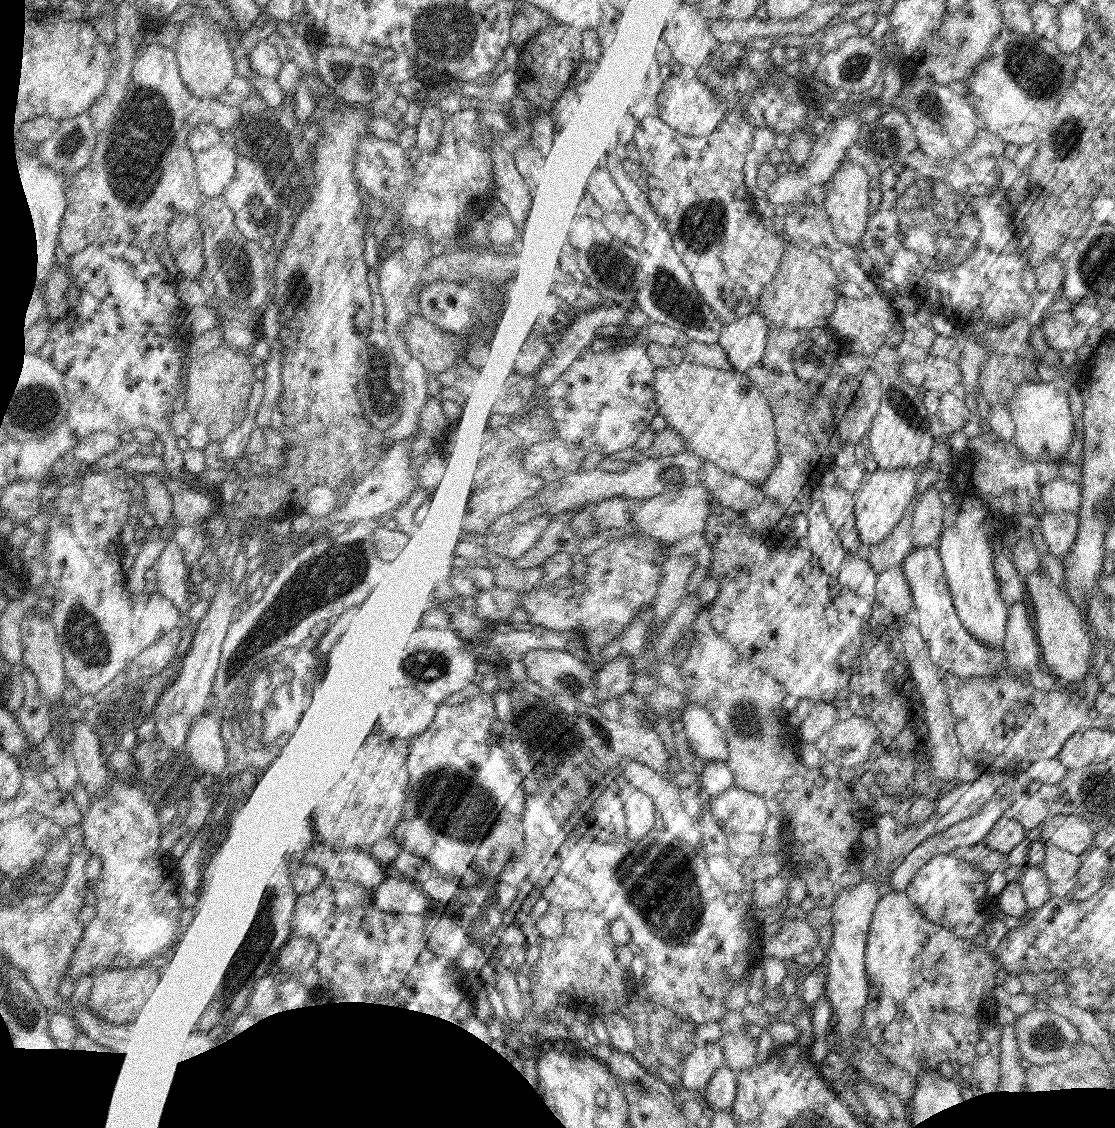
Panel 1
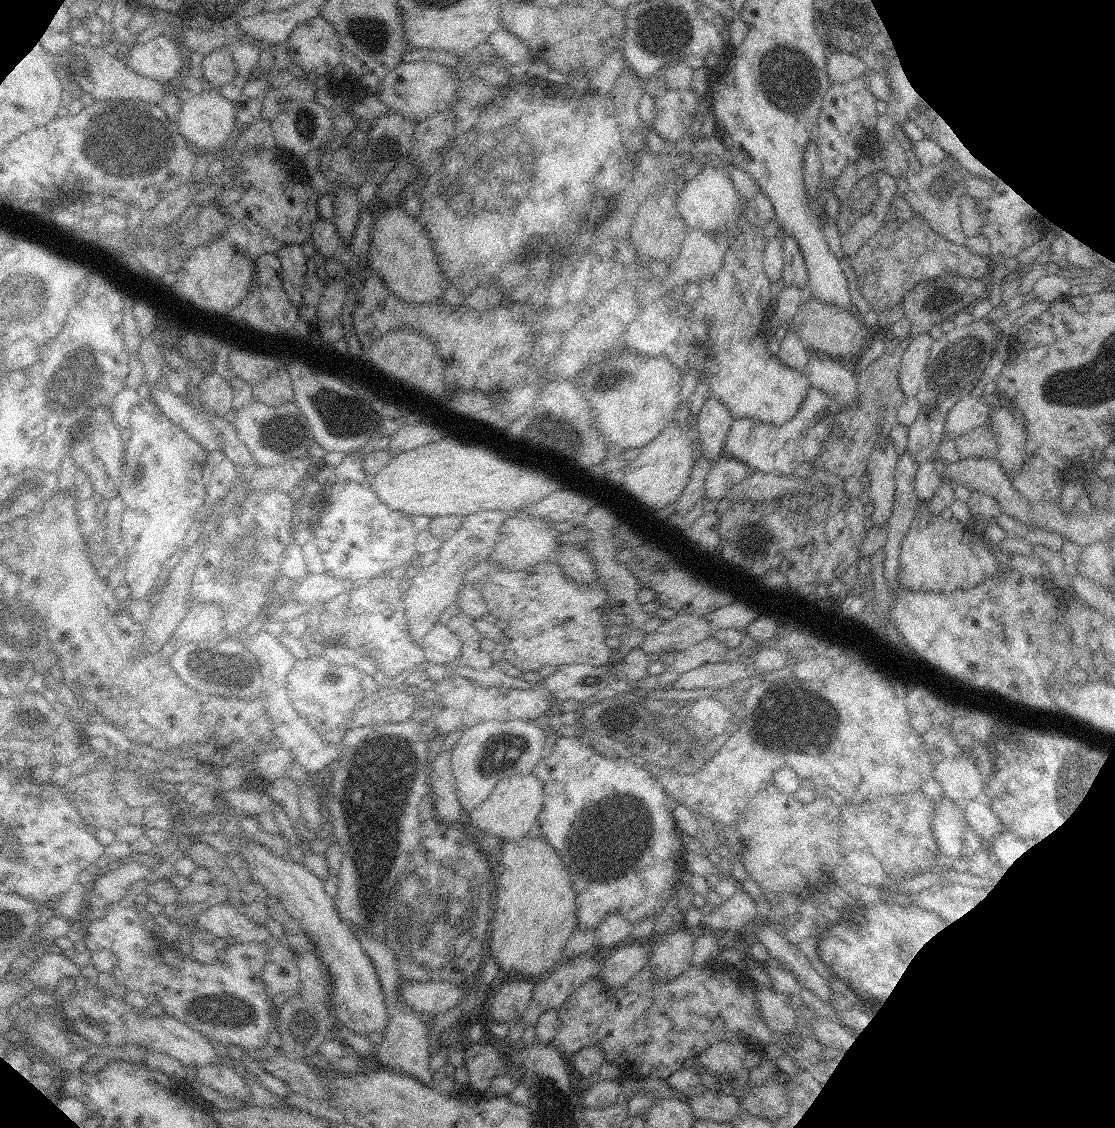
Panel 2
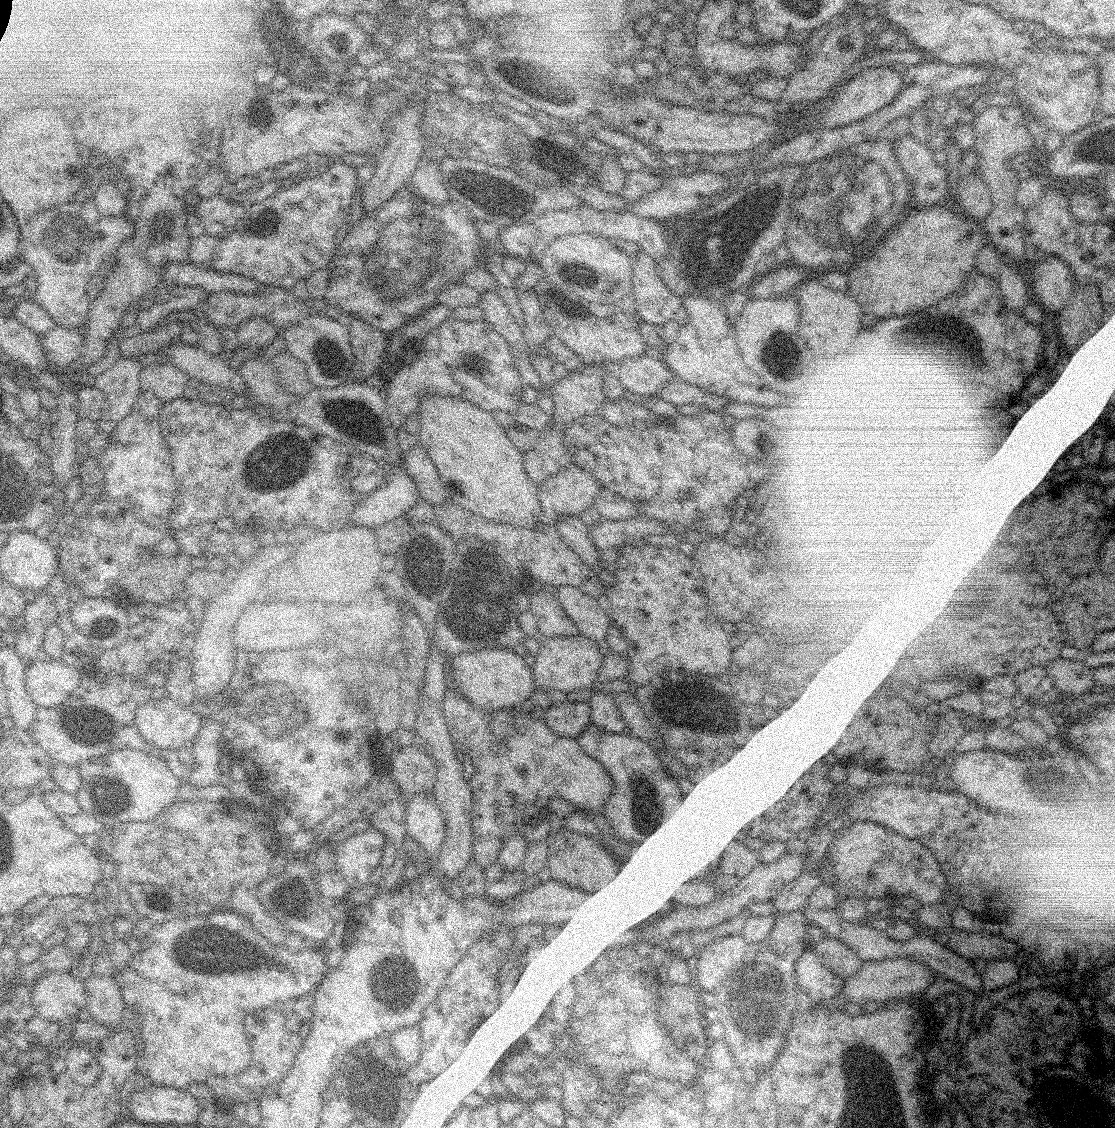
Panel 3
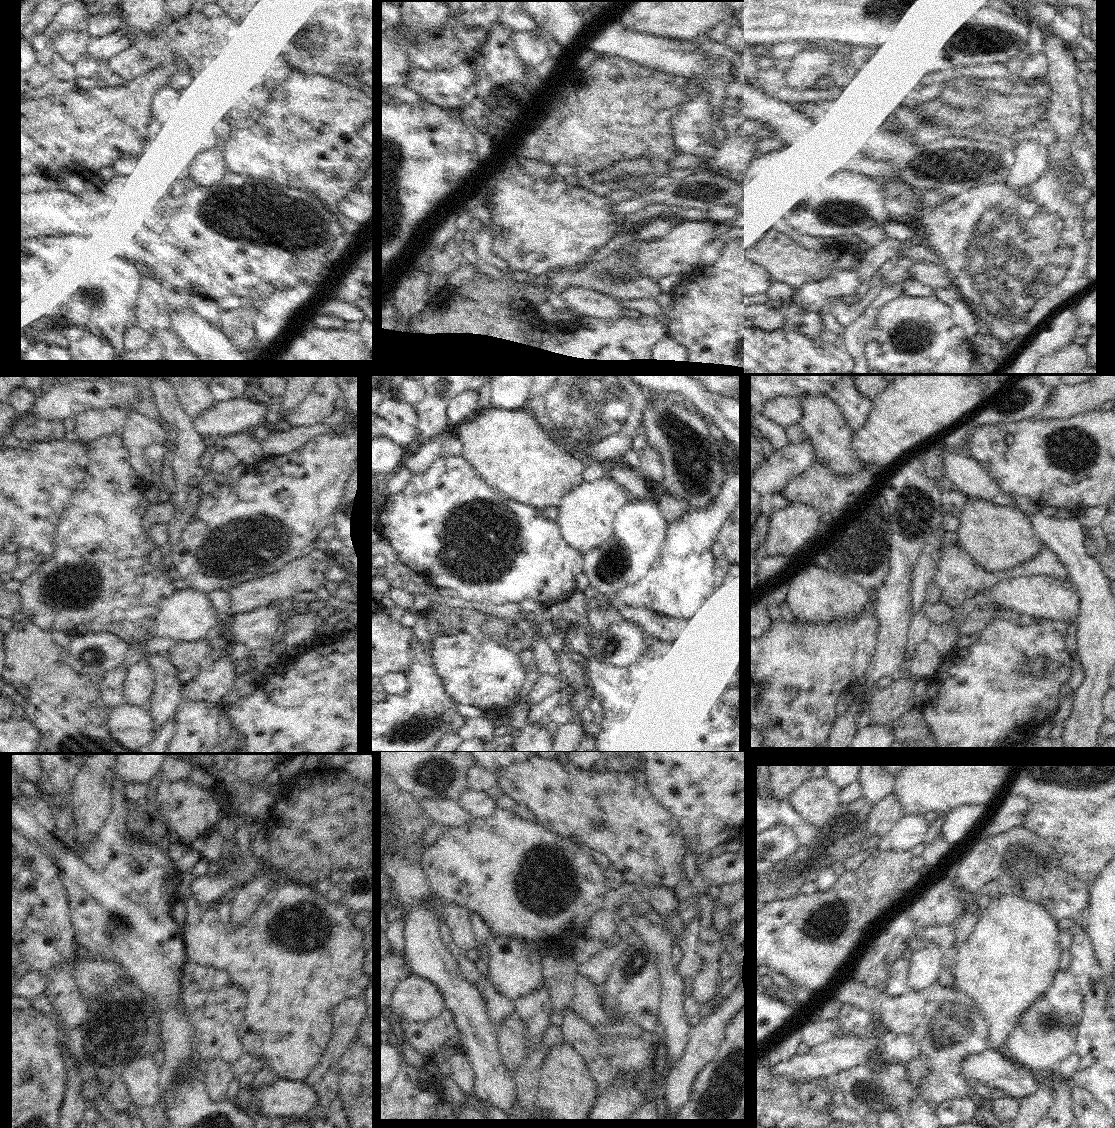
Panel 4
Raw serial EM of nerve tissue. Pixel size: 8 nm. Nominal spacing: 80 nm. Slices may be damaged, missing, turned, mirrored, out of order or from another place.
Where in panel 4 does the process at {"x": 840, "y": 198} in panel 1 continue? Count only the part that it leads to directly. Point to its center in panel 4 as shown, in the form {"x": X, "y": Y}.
{"x": 1043, "y": 597}

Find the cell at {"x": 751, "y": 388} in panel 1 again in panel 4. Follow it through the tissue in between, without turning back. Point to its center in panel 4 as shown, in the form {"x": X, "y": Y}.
{"x": 914, "y": 419}

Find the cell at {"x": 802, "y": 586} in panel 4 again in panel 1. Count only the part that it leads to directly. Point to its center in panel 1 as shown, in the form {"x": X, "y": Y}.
{"x": 901, "y": 436}

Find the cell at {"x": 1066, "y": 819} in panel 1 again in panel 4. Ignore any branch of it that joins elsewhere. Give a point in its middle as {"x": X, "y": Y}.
{"x": 442, "y": 89}

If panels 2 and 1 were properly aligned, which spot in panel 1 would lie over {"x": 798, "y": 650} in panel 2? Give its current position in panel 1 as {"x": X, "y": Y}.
{"x": 717, "y": 839}

